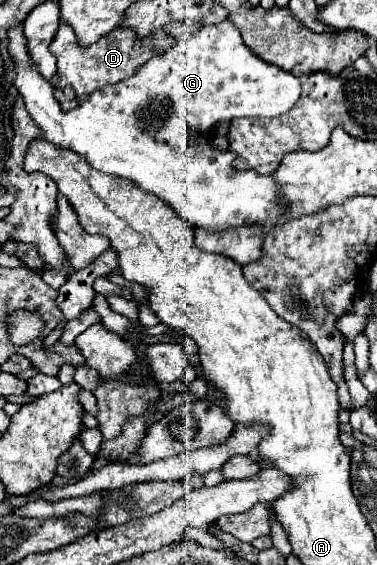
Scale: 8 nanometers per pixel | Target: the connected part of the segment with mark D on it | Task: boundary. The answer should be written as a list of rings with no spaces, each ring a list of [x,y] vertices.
[[[60,24],[56,36],[50,44],[50,52],[58,58],[58,88],[72,86],[76,90],[76,96],[80,98],[80,96],[86,96],[86,94],[100,90],[102,86],[118,84],[118,82],[130,78],[134,74],[134,70],[138,66],[142,66],[148,58],[152,58],[158,52],[164,52],[174,42],[176,42],[176,38],[168,30],[166,32],[158,30],[150,38],[138,40],[134,30],[116,28],[110,34],[102,36],[96,44],[80,46],[76,42],[74,30],[68,24]]]

